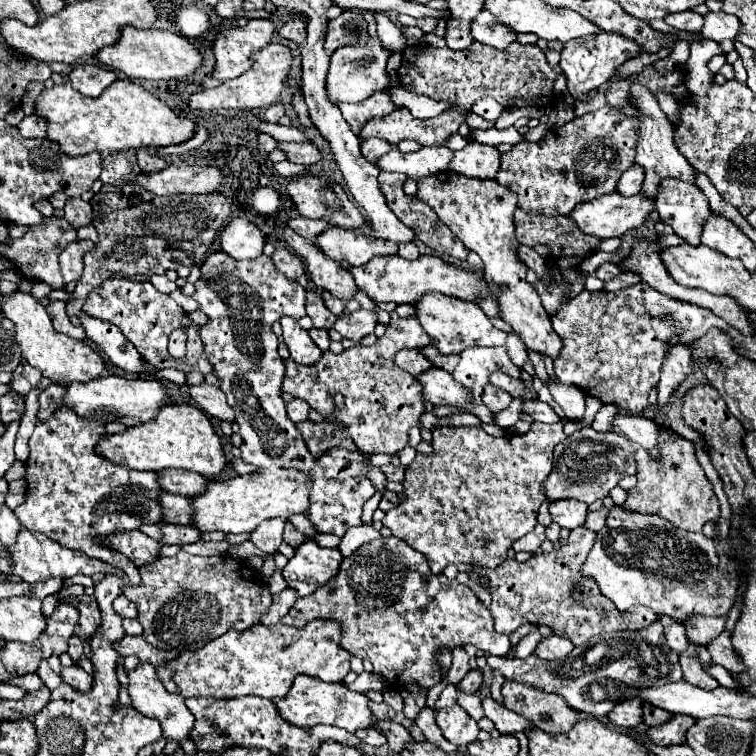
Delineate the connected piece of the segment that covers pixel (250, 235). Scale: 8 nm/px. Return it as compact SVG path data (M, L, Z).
M232 219L230 225L220 233L222 251L232 255L234 259L256 259L262 255L266 245L260 229L248 219Z

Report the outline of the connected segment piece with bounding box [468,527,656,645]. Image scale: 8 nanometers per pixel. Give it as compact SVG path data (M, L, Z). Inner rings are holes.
M576 527L570 531L568 543L560 549L534 555L524 563L506 559L496 569L476 567L476 571L470 571L470 581L474 585L486 587L492 595L490 611L494 617L494 629L498 633L510 635L524 623L548 625L556 635L566 637L574 645L578 645L588 643L588 639L604 631L642 629L654 623L656 615L644 607L634 607L626 613L620 613L610 599L604 599L604 595L600 595L600 587L596 587L594 579L580 575L580 567L588 557L592 543L596 543L596 531Z

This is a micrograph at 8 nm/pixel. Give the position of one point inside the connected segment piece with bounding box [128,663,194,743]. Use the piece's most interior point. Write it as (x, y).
(148, 695)

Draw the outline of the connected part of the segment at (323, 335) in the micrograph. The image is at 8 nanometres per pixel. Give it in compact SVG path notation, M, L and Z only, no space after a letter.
M312 327L312 329L310 329L310 337L312 337L312 341L314 341L322 351L328 351L328 347L330 347L330 335L328 335L326 329L316 329L316 327Z

